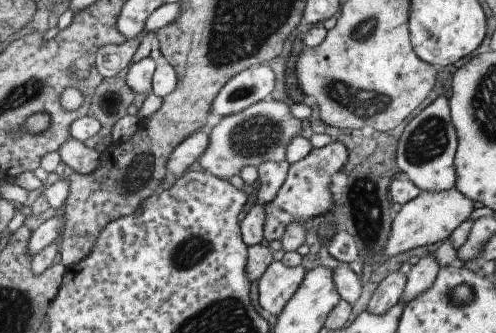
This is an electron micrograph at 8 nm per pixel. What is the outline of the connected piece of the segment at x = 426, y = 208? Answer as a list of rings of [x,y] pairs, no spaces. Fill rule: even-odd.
[[[456,187],[438,192],[421,192],[411,201],[404,203],[400,211],[393,215],[391,235],[386,247],[384,247],[384,251],[382,252],[384,255],[384,261],[399,253],[409,251],[409,249],[415,249],[415,247],[427,247],[427,245],[433,245],[433,243],[436,244],[439,243],[439,241],[445,241],[450,237],[453,231],[461,225],[461,223],[471,217],[475,209],[473,204],[474,201],[469,199],[466,195],[463,195]]]

